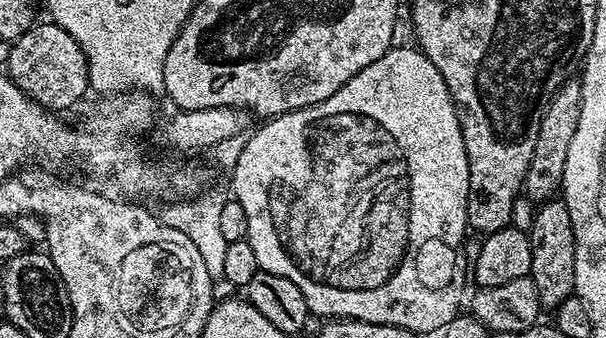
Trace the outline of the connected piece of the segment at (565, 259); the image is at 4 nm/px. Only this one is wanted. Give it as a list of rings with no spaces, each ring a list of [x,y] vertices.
[[[557,196],[541,202],[535,207],[533,226],[530,231],[532,240],[532,272],[534,288],[538,288],[538,300],[545,311],[552,312],[562,300],[576,293],[574,284],[574,228],[570,224],[570,212],[563,197]]]

